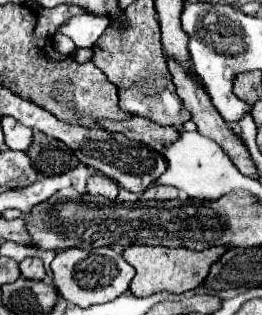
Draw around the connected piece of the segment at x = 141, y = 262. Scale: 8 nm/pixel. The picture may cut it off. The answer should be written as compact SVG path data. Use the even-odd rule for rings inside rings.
M130 246L124 250L124 260L136 268L134 282L130 292L136 296L152 296L154 292L168 290L174 294L182 294L186 290L194 290L202 286L206 280L210 266L222 258L228 246L214 246L202 252L188 250L188 248L162 248L162 246Z

